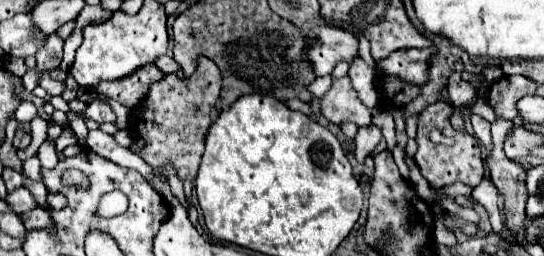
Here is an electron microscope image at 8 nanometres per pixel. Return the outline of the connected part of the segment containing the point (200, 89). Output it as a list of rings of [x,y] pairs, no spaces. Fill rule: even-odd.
[[[205,57],[199,59],[197,71],[189,79],[181,79],[179,75],[167,75],[165,79],[153,83],[149,87],[145,107],[135,109],[131,115],[131,133],[135,135],[135,145],[131,147],[139,153],[157,175],[165,161],[173,161],[179,177],[195,179],[199,169],[199,161],[203,155],[203,135],[211,125],[211,111],[217,105],[221,91],[221,73],[219,69]]]

